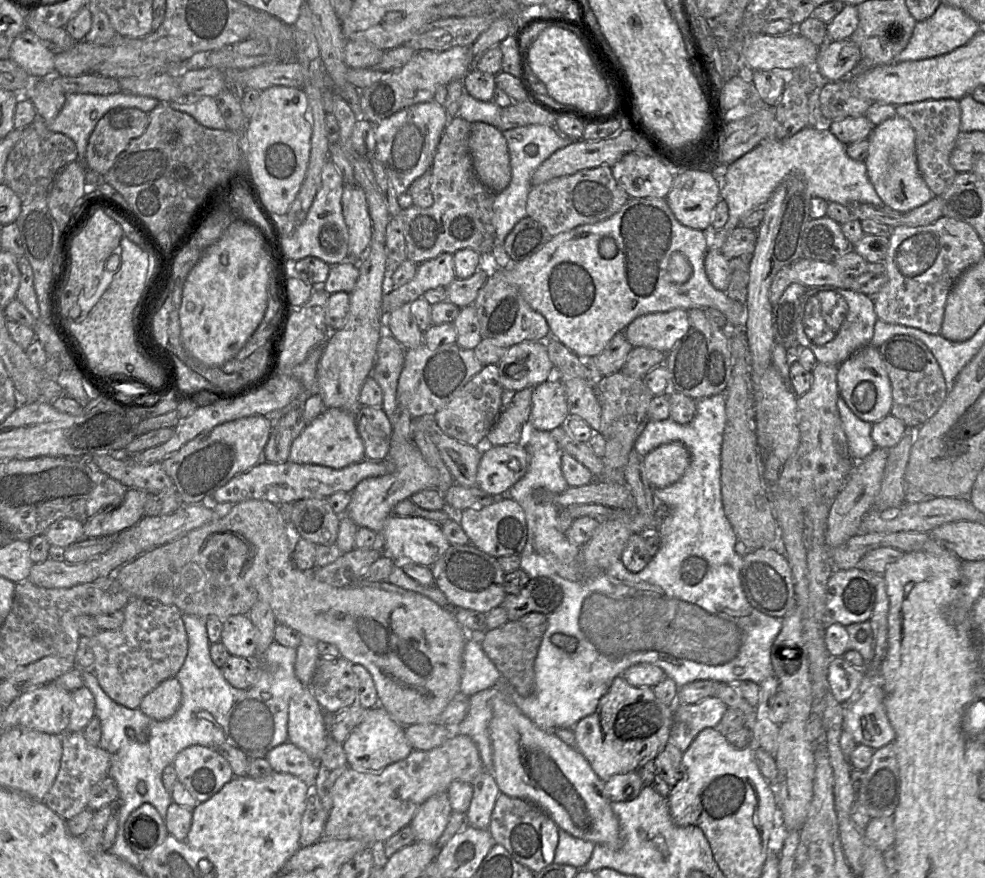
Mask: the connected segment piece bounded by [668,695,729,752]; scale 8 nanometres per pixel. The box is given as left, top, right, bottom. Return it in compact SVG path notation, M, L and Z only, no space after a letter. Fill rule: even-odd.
M717 695L696 703L679 704L674 710L668 742L673 742L681 751L686 751L701 731L720 724L728 709L726 702Z

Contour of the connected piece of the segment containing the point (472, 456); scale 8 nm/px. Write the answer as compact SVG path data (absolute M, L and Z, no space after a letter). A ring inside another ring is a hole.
M437 424L436 431L433 432L433 442L436 444L455 483L475 486L482 456L477 447L446 435L438 428Z

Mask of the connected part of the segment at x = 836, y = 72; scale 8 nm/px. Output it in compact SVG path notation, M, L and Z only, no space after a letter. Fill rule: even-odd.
M850 38L838 41L828 40L820 46L815 70L825 81L837 81L853 74L860 59L860 48Z

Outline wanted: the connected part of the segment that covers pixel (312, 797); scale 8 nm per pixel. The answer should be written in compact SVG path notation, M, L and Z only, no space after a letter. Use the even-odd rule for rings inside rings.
M313 783L307 785L306 807L301 819L301 847L311 846L322 838L329 814L316 794Z

